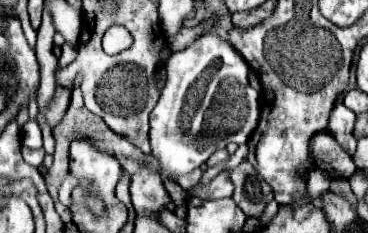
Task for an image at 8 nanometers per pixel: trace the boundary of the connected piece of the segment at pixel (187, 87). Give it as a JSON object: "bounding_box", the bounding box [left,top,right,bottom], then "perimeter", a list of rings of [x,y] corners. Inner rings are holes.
{"bounding_box":[150,31,260,179],"perimeter":[[[208,31],[200,37],[196,37],[186,49],[176,51],[170,55],[166,63],[166,85],[162,89],[162,95],[156,103],[156,107],[150,113],[150,145],[152,145],[152,155],[160,161],[160,167],[168,173],[170,179],[176,175],[188,173],[202,163],[208,161],[208,157],[224,149],[230,141],[246,143],[250,133],[258,125],[260,117],[260,97],[258,91],[250,87],[248,83],[248,63],[244,57],[232,47],[232,43],[224,37],[220,37],[214,31]]]}

